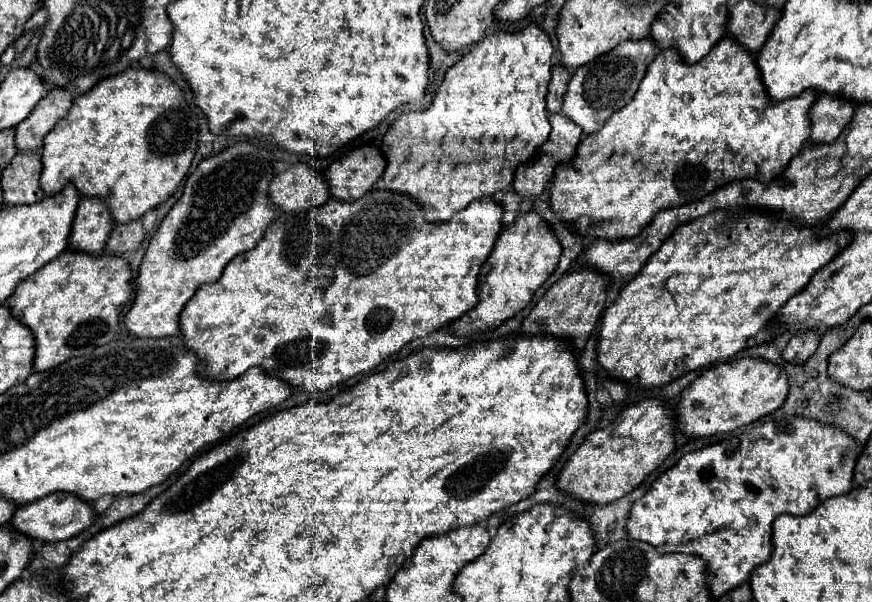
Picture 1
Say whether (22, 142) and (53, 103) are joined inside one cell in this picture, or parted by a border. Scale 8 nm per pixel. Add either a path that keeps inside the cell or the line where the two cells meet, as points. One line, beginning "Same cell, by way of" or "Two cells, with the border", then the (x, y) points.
Same cell, by way of (32, 121)

